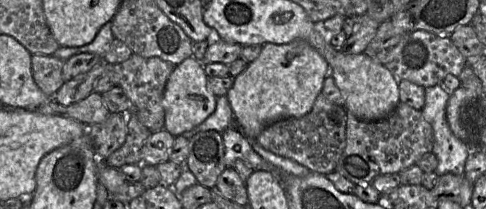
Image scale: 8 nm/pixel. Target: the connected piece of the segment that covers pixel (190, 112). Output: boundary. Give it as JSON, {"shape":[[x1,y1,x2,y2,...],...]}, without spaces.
{"shape":[[189,57,174,67,166,82,162,100,164,130,175,137,202,123,216,108,217,97,208,88,208,76,203,65,202,61]]}

